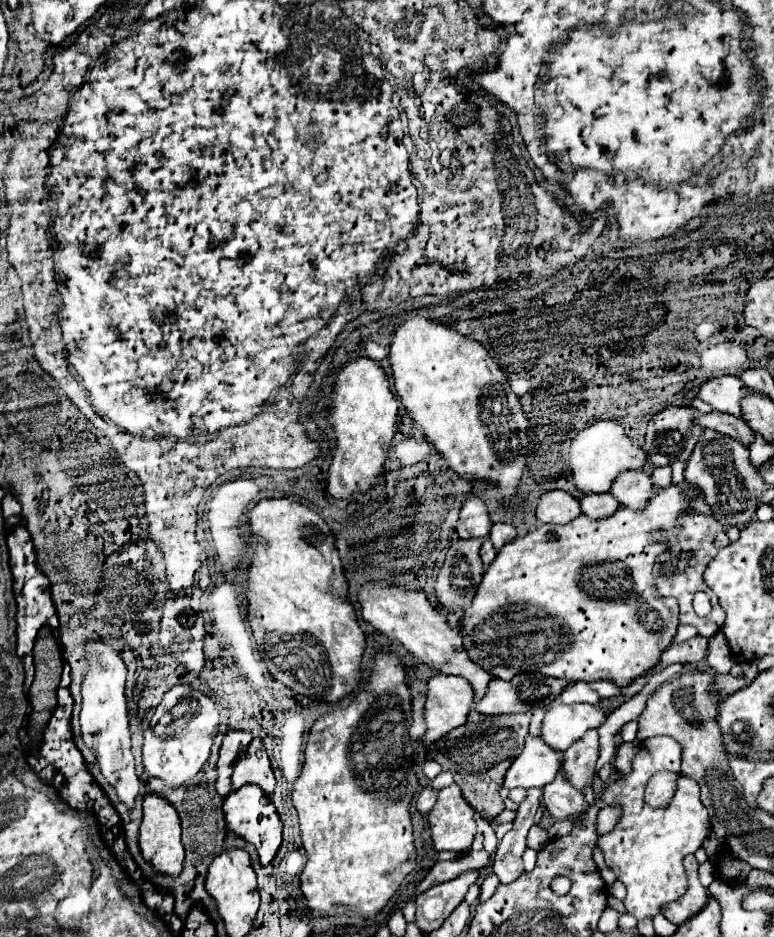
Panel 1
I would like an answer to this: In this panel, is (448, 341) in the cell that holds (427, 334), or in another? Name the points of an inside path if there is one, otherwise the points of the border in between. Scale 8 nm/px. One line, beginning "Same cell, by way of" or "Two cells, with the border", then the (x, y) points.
Same cell, by way of (438, 337)

